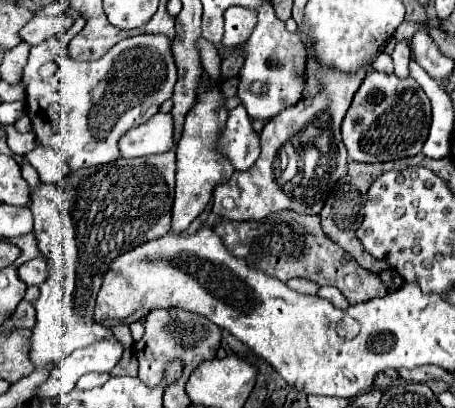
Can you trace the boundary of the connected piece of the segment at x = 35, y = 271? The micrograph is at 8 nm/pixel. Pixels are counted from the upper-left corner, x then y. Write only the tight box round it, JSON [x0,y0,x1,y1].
[19,255,49,285]

